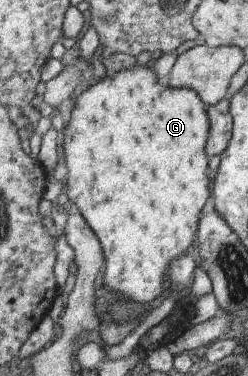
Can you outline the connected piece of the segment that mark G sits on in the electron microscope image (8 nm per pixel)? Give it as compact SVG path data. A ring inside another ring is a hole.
M150 62L146 65L136 64L133 68L120 70L113 76L105 76L90 86L83 92L74 105L71 115L65 116L69 121L69 126L65 130L64 143L65 160L67 160L65 176L68 182L67 194L71 202L75 203L81 210L85 218L89 220L89 224L93 226L93 230L97 232L97 236L101 238L103 246L105 246L105 256L107 256L107 268L104 269L104 284L113 292L117 292L121 298L125 300L133 300L133 302L141 302L141 304L158 305L169 291L169 268L171 264L189 254L191 248L195 246L195 232L197 232L197 222L199 222L199 214L201 208L207 204L209 196L209 178L207 178L207 155L205 152L205 140L209 140L210 132L210 116L205 114L202 98L195 88L171 88L166 79L159 79L157 72L153 69Z

